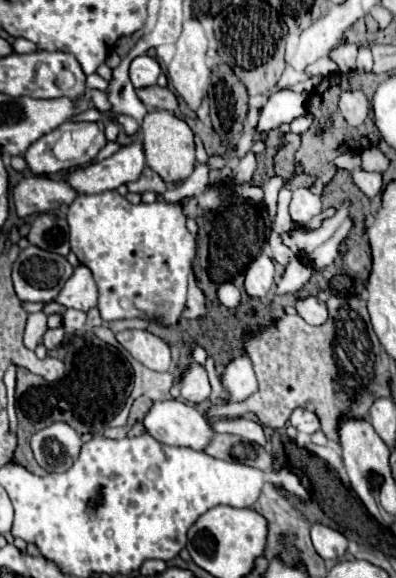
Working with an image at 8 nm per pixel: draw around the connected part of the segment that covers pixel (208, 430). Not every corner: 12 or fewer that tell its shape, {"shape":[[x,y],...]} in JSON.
{"shape":[[177,399],[157,401],[143,423],[157,441],[205,451],[215,429]]}

